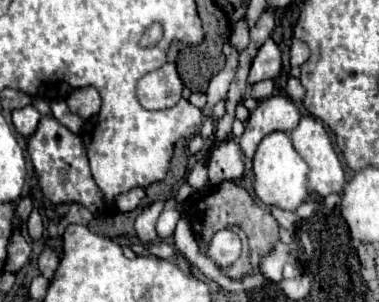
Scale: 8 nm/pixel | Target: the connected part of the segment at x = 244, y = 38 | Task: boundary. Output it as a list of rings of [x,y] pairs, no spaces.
[[[238,21],[234,27],[232,27],[232,35],[230,35],[230,43],[234,45],[236,51],[244,51],[248,47],[248,25],[246,21]]]

